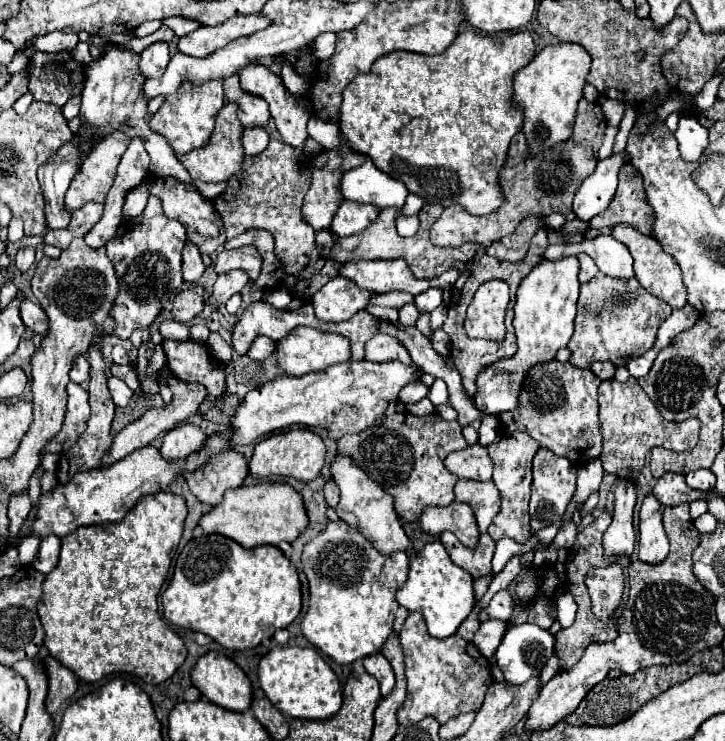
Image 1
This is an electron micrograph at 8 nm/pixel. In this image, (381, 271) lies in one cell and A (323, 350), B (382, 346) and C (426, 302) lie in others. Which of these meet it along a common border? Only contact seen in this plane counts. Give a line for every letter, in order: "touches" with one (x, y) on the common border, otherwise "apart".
A: apart
B: apart
C: touches (429, 288)

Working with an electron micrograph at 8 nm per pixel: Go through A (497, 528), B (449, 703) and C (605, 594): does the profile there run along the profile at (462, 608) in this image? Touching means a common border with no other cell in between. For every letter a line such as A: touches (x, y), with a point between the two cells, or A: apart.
A: apart
B: touches (427, 628)
C: apart

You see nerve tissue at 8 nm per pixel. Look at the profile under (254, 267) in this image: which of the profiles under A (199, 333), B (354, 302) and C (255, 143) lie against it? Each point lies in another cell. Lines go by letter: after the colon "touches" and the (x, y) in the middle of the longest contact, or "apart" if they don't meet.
A: apart
B: apart
C: apart

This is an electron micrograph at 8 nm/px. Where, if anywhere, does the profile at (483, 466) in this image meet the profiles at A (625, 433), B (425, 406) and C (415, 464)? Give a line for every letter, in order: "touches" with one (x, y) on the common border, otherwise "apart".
A: apart
B: apart
C: touches (446, 457)

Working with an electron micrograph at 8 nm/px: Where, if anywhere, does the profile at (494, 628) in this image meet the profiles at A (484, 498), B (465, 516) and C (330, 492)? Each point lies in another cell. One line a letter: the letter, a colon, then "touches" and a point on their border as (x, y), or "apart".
A: apart
B: apart
C: apart

